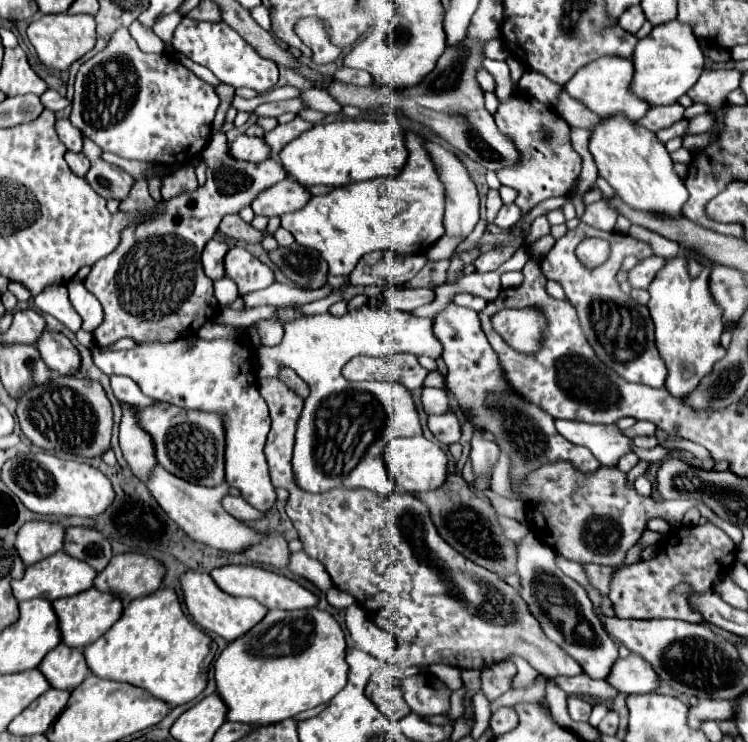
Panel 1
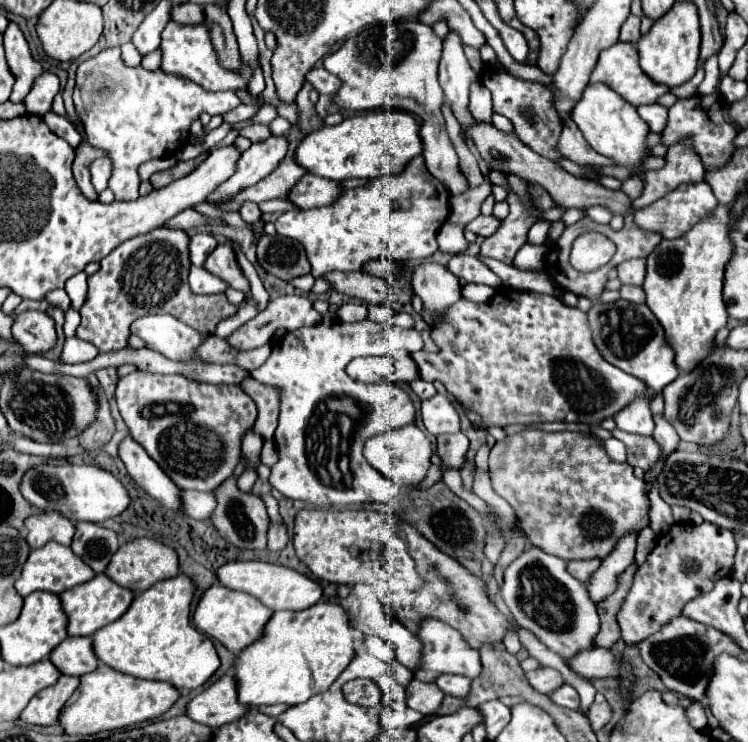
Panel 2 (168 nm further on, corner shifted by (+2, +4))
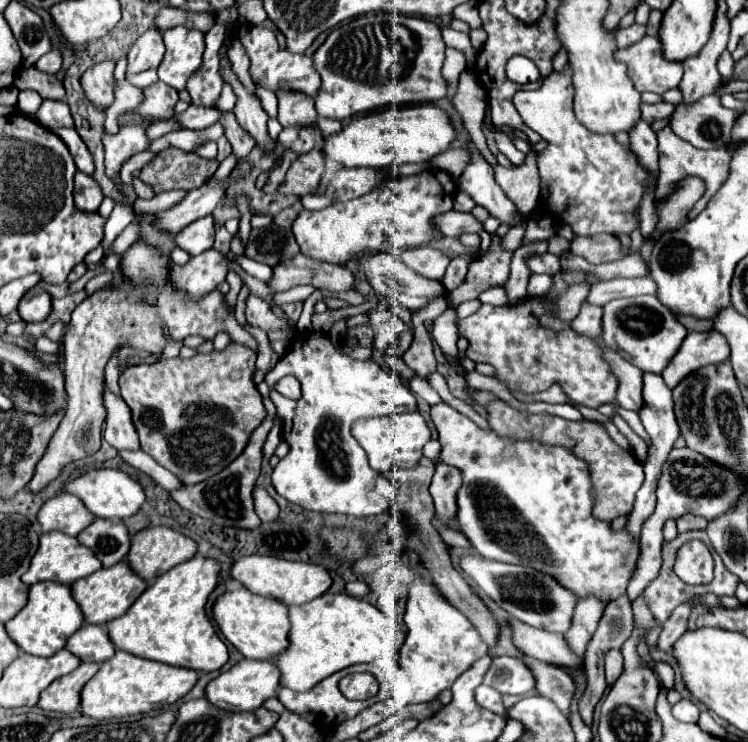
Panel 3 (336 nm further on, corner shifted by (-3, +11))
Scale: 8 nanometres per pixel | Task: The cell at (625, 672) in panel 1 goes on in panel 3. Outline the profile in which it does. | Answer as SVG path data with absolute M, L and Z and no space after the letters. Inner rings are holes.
M511 619L511 627L513 627L513 643L525 655L545 663L559 663L567 667L575 667L583 663L583 659L577 657L571 651L571 647L565 643L565 635L537 629L517 619Z

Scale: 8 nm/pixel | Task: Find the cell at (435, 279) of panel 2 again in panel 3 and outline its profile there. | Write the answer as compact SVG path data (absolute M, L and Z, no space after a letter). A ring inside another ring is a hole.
M429 245L417 247L417 249L407 249L399 257L415 273L429 277L429 279L439 279L439 281L445 277L445 269L449 265L449 257L445 253L441 253L439 249L433 249Z

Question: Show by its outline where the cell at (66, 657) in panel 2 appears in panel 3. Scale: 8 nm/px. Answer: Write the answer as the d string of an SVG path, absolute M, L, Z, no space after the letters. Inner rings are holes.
M83 625L77 633L73 633L73 637L69 637L65 649L85 663L103 663L115 653L105 625Z

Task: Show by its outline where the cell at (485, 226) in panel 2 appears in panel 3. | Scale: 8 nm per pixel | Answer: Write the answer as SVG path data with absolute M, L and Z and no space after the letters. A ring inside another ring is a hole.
M449 211L441 217L437 217L439 229L447 237L459 237L461 233L481 233L483 223L479 223L471 213L459 213L459 211Z

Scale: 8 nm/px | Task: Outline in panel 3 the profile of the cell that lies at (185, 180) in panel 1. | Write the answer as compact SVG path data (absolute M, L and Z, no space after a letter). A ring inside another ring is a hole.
M179 149L161 151L147 167L141 171L141 179L155 189L155 193L171 189L197 189L217 171L219 161L203 159L195 153L185 153Z

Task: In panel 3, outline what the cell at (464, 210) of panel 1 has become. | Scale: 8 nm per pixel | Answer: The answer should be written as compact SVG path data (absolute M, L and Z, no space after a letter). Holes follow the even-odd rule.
M369 13L351 19L329 33L313 61L323 81L315 95L315 109L321 117L341 121L385 105L435 103L445 97L447 83L441 75L445 43L437 23L421 17Z

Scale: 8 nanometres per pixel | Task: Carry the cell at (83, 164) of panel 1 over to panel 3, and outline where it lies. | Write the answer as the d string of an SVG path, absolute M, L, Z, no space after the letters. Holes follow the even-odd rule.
M75 173L75 201L79 209L99 209L103 201L103 191L91 175Z

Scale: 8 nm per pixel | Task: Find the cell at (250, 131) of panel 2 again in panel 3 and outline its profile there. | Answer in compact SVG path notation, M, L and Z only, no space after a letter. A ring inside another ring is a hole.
M227 113L223 119L221 119L221 125L225 125L225 137L229 139L229 143L233 145L233 153L241 159L245 155L249 155L255 147L257 147L257 141L255 137L241 129L241 125L237 123L235 115L233 113Z

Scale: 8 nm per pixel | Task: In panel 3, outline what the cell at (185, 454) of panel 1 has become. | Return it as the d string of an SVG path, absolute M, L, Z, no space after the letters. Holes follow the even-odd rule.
M229 343L223 351L191 359L163 359L153 365L127 367L119 377L121 397L131 409L141 449L161 467L195 485L221 473L237 459L253 429L265 419L263 397L253 383L257 353Z

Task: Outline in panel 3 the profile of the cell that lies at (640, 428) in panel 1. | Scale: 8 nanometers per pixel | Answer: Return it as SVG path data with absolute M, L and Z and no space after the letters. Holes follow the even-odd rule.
M719 331L709 333L689 333L673 357L673 361L663 371L663 381L669 389L681 381L681 377L693 373L693 369L701 369L705 365L717 365L729 357L729 341Z

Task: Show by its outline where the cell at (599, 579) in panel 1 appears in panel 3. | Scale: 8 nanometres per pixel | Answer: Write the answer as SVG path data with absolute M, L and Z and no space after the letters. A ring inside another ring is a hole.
M621 595L617 601L611 601L607 607L605 607L605 613L599 621L599 627L595 631L595 635L591 637L589 645L587 645L587 651L585 651L585 671L587 671L587 691L579 703L579 713L583 717L583 721L587 725L591 725L593 721L593 711L595 711L595 705L599 703L599 699L603 697L603 691L605 691L605 669L603 669L603 659L605 659L605 653L611 651L613 647L621 647L629 635L633 631L633 613L631 613L631 601L627 595Z

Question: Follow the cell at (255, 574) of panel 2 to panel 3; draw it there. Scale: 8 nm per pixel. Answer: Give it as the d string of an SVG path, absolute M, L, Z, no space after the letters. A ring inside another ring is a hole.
M247 555L233 563L231 577L241 581L251 593L277 599L285 605L303 605L319 595L323 595L331 587L331 575L323 565L301 563L301 561L287 561L275 559L267 555Z

